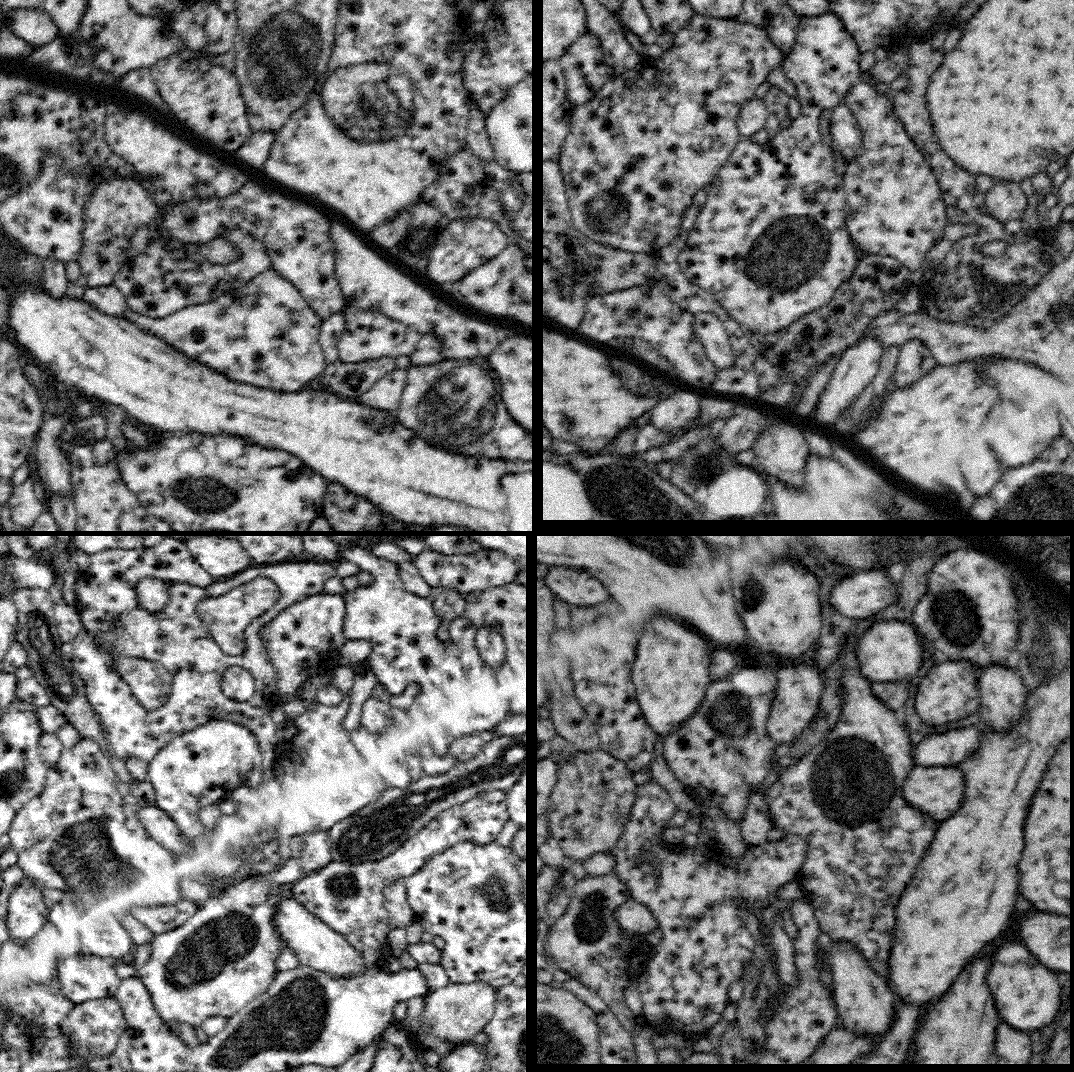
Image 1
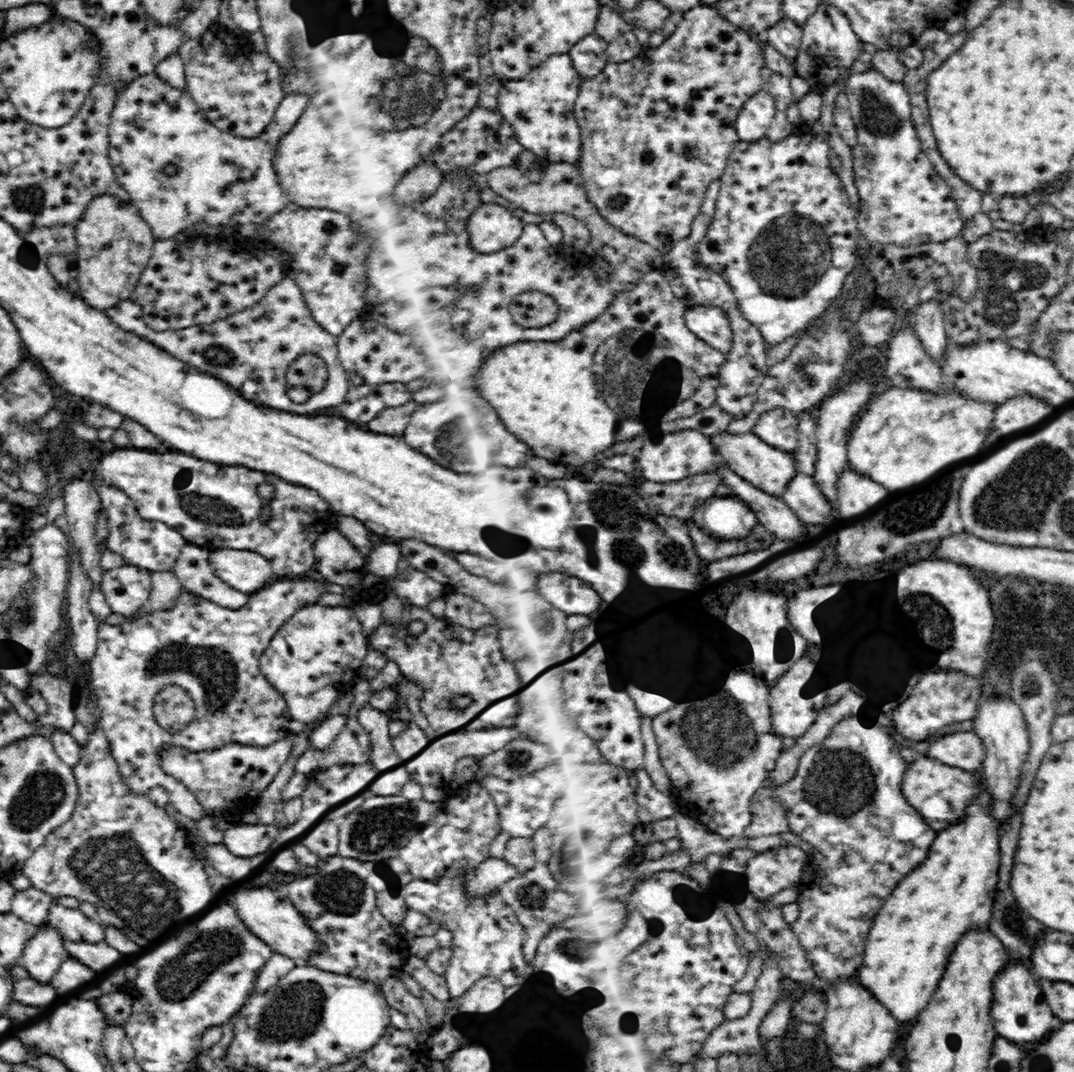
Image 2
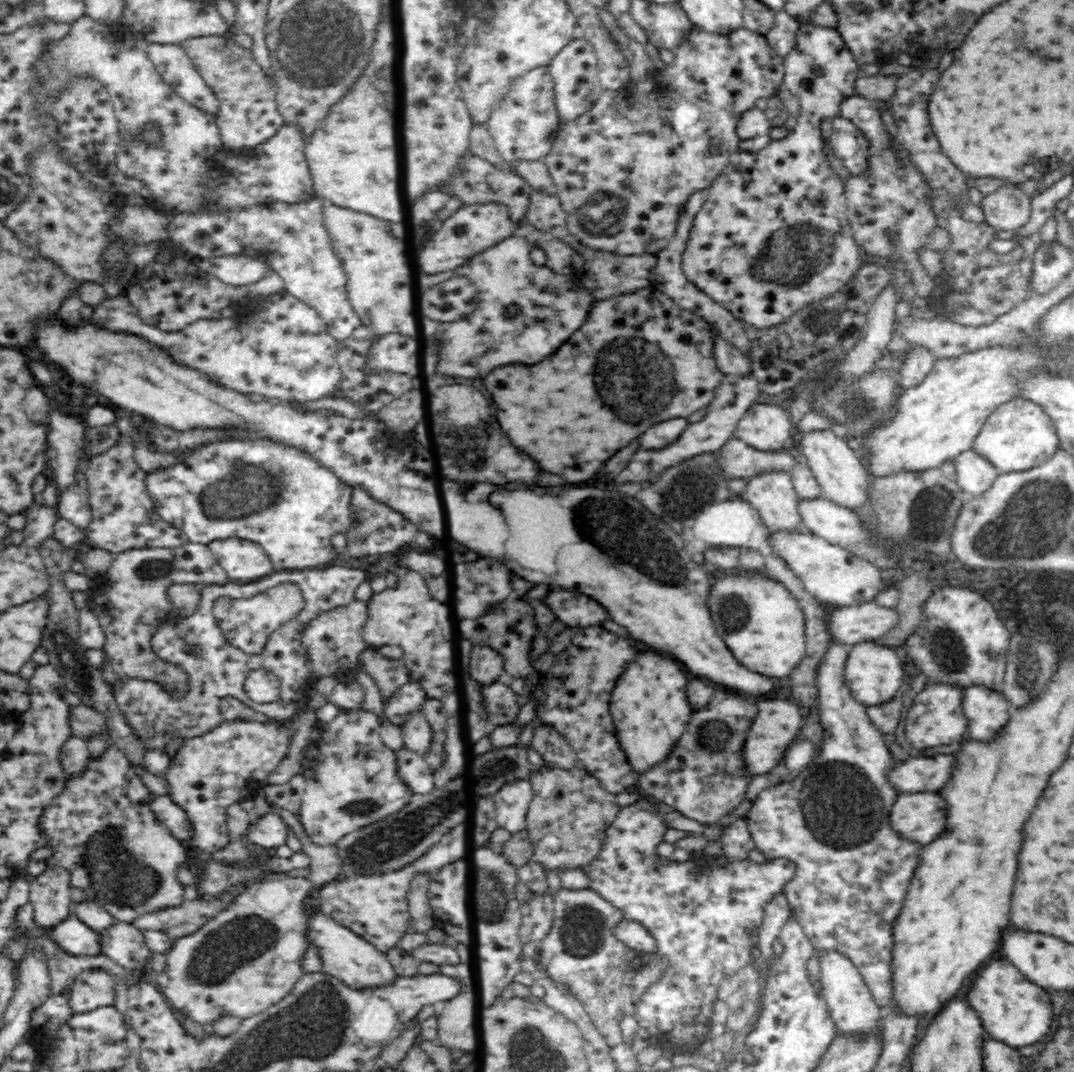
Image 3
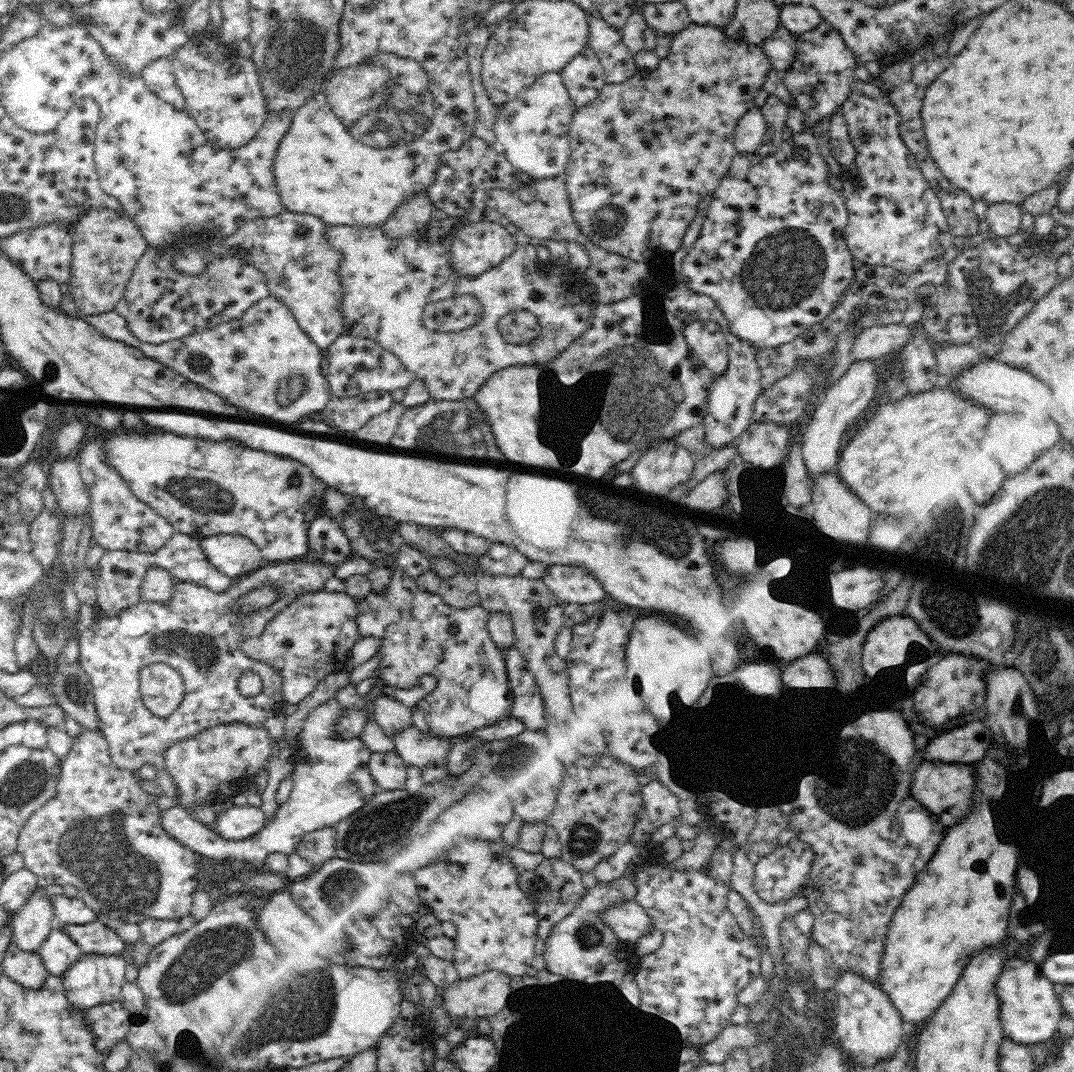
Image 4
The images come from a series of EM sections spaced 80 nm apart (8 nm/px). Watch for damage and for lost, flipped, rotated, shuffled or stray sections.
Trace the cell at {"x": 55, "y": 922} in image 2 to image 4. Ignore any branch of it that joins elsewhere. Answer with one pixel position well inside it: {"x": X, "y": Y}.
{"x": 73, "y": 912}

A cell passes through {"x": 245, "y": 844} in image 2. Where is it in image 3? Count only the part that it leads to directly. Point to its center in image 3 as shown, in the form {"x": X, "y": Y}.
{"x": 270, "y": 831}

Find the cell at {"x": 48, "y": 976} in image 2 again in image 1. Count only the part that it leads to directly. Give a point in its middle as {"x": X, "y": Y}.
{"x": 28, "y": 913}

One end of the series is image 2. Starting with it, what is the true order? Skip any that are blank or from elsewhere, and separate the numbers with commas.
2, 4, 1, 3

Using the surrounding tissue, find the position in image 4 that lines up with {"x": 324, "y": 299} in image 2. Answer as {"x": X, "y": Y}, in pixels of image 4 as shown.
{"x": 311, "y": 304}

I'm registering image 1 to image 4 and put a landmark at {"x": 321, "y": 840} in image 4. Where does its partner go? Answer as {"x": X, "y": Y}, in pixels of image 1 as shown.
{"x": 321, "y": 837}

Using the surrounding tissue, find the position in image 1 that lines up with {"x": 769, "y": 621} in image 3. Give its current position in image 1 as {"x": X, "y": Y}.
{"x": 787, "y": 594}

